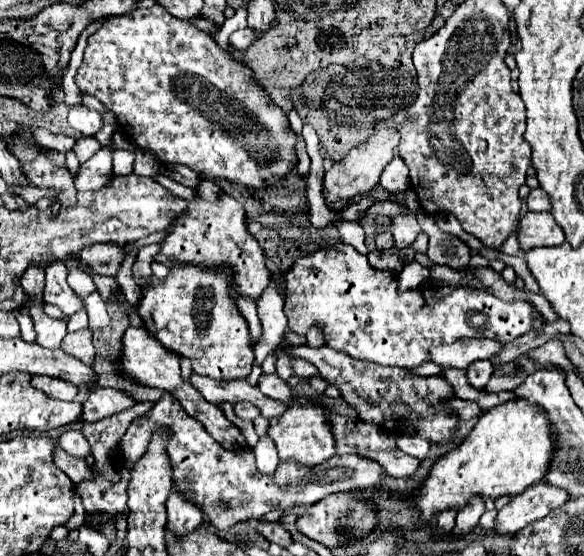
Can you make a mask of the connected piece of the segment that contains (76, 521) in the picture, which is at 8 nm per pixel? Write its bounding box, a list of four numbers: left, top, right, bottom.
[65,485,84,531]

